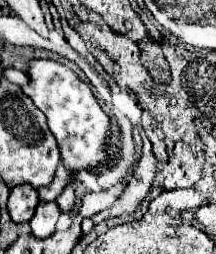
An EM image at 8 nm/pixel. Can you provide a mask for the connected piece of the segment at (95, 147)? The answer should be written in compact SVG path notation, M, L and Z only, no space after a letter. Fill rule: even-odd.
M30 59L26 73L28 83L22 85L22 91L46 115L48 127L58 143L62 163L68 171L68 179L54 177L50 185L38 189L40 201L56 201L56 197L64 191L70 179L74 179L80 171L92 171L96 167L110 163L110 155L106 153L106 141L110 137L110 117L100 107L90 85L82 81L68 65L62 65L52 59Z

